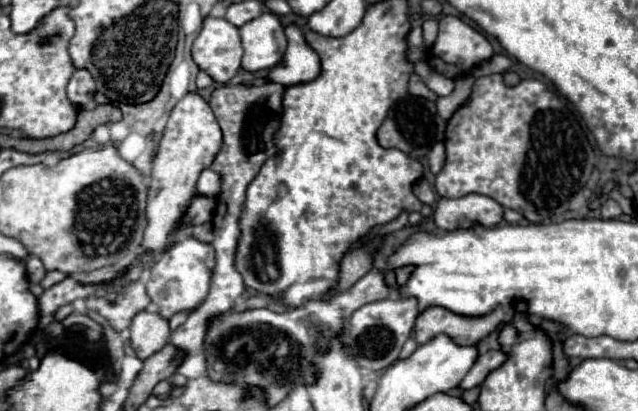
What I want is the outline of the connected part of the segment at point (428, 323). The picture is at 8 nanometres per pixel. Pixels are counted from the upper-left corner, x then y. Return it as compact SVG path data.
M430 307L430 311L422 311L416 317L414 339L418 345L430 341L438 333L446 333L458 345L476 345L488 333L496 331L504 321L504 311L490 311L490 315L482 315L482 319L466 319L466 315L454 315L444 307Z

